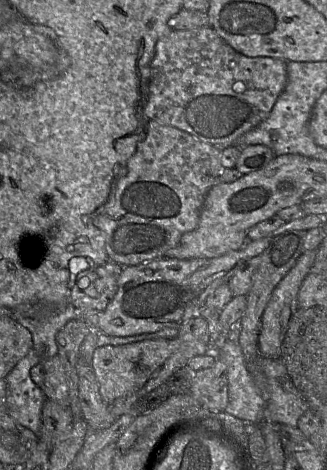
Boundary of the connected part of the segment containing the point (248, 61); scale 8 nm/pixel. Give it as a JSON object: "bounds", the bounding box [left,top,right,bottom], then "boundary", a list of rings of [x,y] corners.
{"bounds":[140,27,287,149],"boundary":[[[200,27],[189,30],[172,30],[160,38],[155,46],[155,54],[150,63],[140,75],[140,90],[144,94],[142,99],[143,115],[147,120],[153,120],[156,123],[166,126],[172,126],[182,130],[196,139],[207,143],[217,149],[223,149],[230,146],[239,146],[239,139],[248,131],[257,127],[263,122],[272,111],[278,97],[283,92],[287,83],[287,62],[281,59],[271,57],[248,57],[227,44],[212,27]]]}

